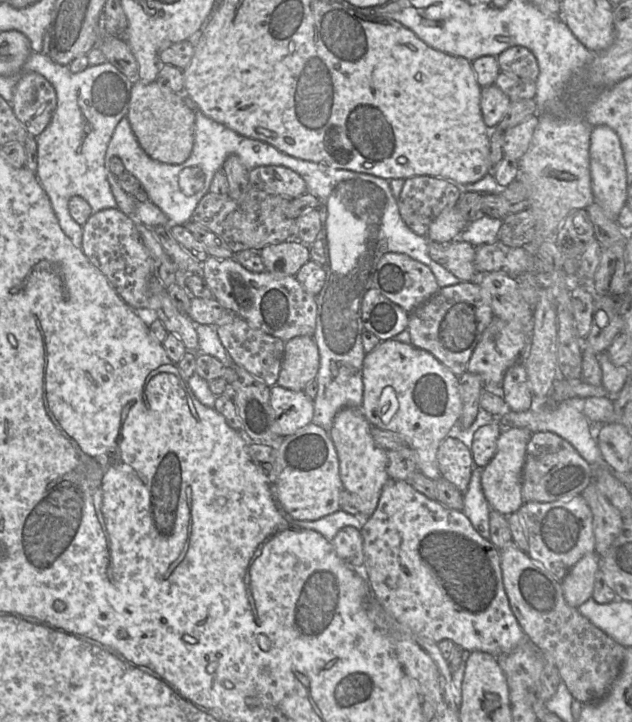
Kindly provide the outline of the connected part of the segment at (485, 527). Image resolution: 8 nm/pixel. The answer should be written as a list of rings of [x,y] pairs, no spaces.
[[[474,468],[468,488],[464,494],[462,513],[472,523],[474,529],[485,539],[490,539],[489,514],[491,507],[483,493],[481,486],[481,471]]]

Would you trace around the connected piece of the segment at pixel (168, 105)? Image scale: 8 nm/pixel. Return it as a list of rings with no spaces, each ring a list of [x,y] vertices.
[[[133,81],[126,117],[139,145],[153,160],[176,165],[189,158],[194,144],[195,113],[186,105],[183,93],[175,93],[156,81]]]

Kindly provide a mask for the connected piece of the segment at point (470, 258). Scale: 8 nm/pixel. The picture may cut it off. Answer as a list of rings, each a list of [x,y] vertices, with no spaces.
[[[459,238],[449,242],[447,261],[443,265],[448,271],[463,282],[477,281],[480,275],[475,268],[476,248]]]

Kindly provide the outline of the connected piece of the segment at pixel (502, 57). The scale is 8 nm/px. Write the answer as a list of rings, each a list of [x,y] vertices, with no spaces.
[[[513,46],[497,56],[500,71],[518,78],[535,81],[539,67],[534,54],[524,46]]]

